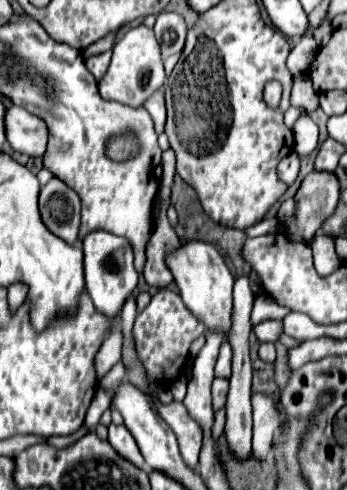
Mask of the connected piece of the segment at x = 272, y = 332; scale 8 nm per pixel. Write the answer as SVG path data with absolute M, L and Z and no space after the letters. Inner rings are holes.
M264 320L264 322L254 326L254 334L260 342L276 342L280 332L282 332L282 322L280 320Z

